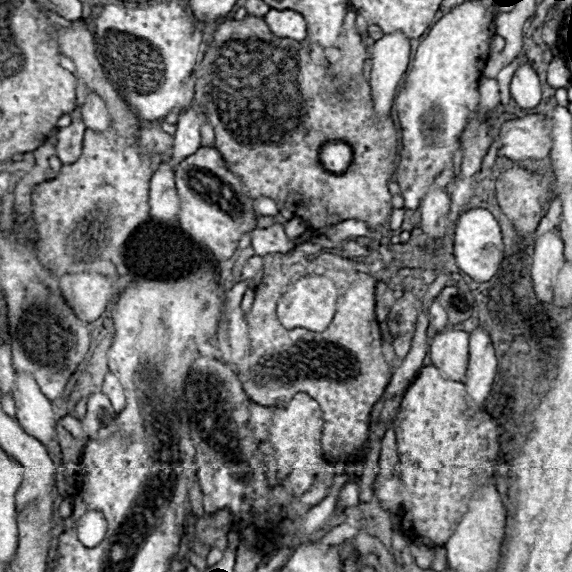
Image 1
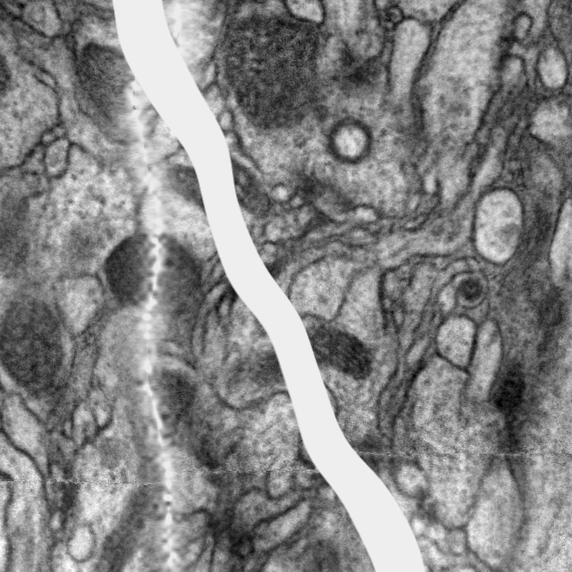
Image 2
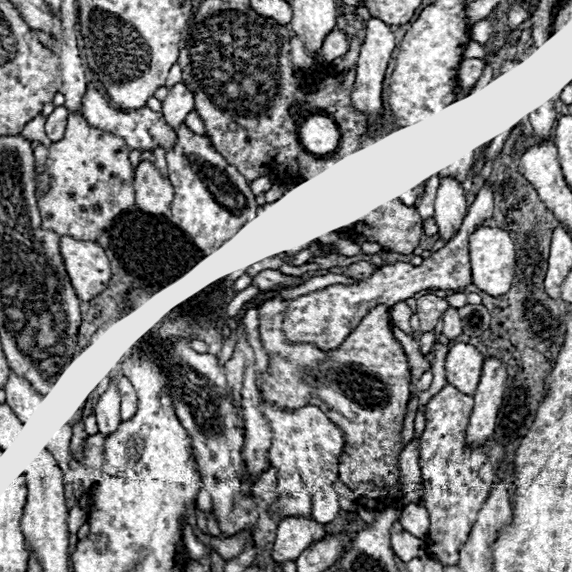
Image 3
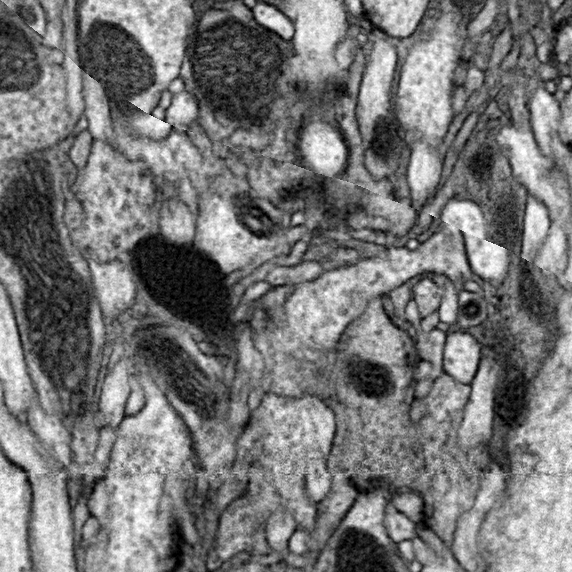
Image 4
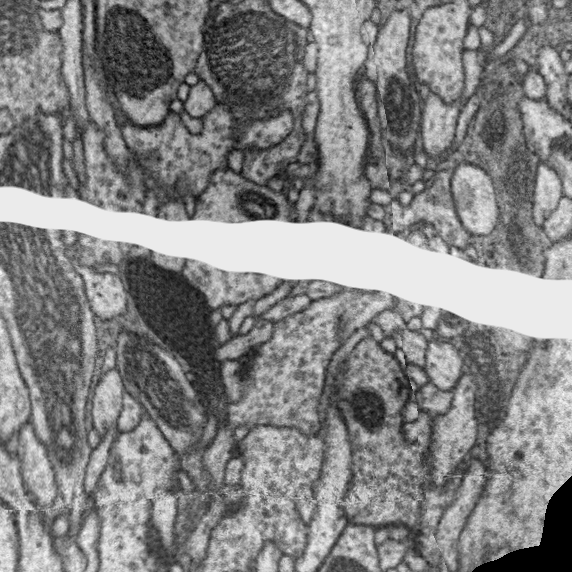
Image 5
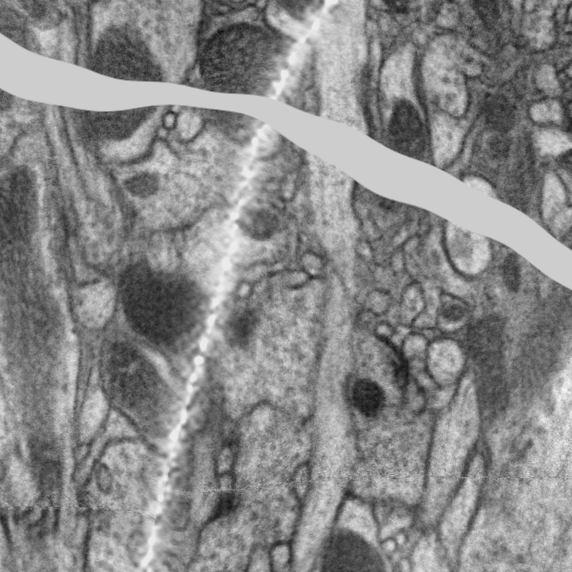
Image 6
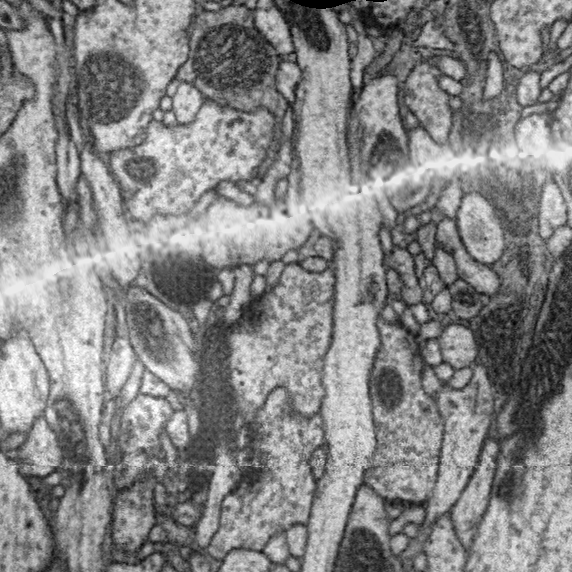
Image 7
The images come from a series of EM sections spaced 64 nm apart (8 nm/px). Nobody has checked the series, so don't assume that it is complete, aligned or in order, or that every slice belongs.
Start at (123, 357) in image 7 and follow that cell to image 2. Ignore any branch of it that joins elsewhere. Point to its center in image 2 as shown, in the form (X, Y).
(85, 427)

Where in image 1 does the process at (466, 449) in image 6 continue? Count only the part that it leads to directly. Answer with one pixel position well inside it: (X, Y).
(482, 375)

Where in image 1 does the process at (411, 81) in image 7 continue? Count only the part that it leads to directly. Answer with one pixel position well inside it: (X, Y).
(442, 94)

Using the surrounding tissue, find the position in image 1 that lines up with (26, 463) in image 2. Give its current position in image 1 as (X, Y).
(37, 449)

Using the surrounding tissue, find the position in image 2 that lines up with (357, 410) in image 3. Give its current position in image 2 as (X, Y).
(350, 379)

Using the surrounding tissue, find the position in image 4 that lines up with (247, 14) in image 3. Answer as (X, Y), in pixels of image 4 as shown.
(251, 27)

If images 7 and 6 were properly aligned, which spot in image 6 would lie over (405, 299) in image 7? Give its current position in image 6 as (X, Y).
(389, 318)

